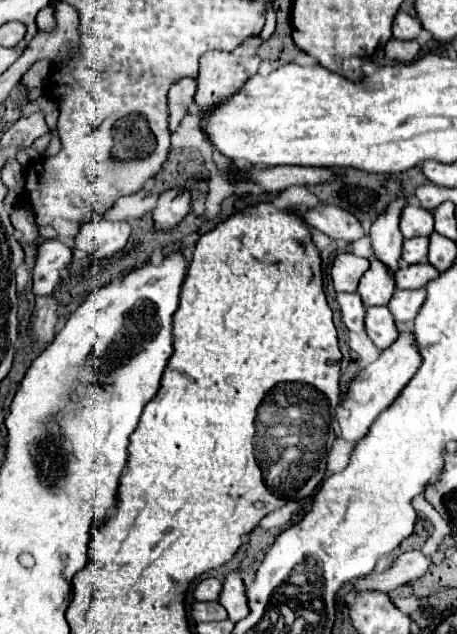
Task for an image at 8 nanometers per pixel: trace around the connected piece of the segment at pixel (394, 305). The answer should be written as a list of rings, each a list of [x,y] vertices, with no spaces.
[[[396,289],[388,303],[388,309],[396,321],[410,323],[418,315],[424,301],[426,301],[426,289],[416,289],[416,291]]]

